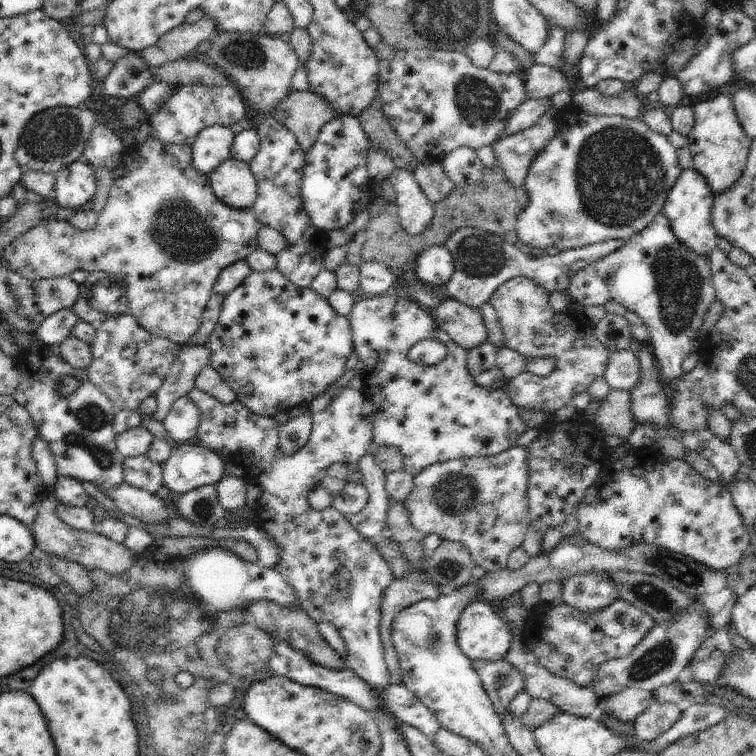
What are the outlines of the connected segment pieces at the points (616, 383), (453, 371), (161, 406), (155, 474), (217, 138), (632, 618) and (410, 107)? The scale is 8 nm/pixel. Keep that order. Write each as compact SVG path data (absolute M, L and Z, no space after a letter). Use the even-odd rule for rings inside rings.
M631 349L612 352L608 358L608 366L604 372L607 391L624 390L632 392L632 388L640 380L640 362Z
M409 294L402 296L367 296L354 304L352 311L348 314L352 335L356 345L356 352L359 359L364 362L364 368L359 371L364 380L363 395L372 400L374 406L372 412L372 444L368 446L366 454L359 461L360 470L368 488L368 504L362 512L356 515L347 514L350 526L360 532L362 537L373 540L381 537L382 530L387 526L388 504L391 498L385 490L386 473L376 464L376 450L380 446L396 446L400 448L404 456L402 470L407 471L413 477L420 474L422 470L437 463L447 462L473 457L492 457L509 450L512 445L527 432L528 426L520 418L520 411L514 402L505 394L502 389L490 389L478 386L468 368L466 368L470 352L454 343L437 322L433 319L429 310L421 307L420 304L411 299ZM425 338L435 338L448 348L448 354L440 364L424 366L416 364L408 358L410 348Z
M188 344L181 346L176 361L174 362L168 378L156 392L155 398L158 409L153 418L158 422L163 422L168 415L172 404L188 395L188 392L195 387L196 376L200 374L202 368L209 364L210 350L206 344Z
M145 455L126 457L123 460L124 483L150 494L156 494L162 485L164 464L154 464Z
M214 124L204 128L192 144L192 168L210 175L218 166L231 158L235 138L230 127Z
M621 598L612 602L607 608L582 612L570 604L558 604L551 607L550 604L539 603L529 612L525 634L526 651L532 652L536 661L542 668L556 676L570 680L576 685L589 686L596 676L596 672L610 660L623 659L630 656L639 646L644 636L654 627L655 621L650 614L641 612L634 604Z
M388 47L375 51L380 62L377 91L382 100L382 113L420 164L441 162L450 152L461 147L475 151L492 145L506 130L512 114L528 99L525 80L518 74L498 74L488 68L478 68L462 51L416 49L402 52Z

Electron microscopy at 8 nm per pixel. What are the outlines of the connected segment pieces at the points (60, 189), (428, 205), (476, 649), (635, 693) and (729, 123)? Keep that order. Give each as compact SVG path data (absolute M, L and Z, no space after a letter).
M77 160L55 174L54 196L61 208L87 207L96 195L95 168Z
M395 169L391 176L402 230L412 237L422 234L433 221L434 204L428 200L410 169Z
M482 600L470 602L468 608L464 608L464 612L460 614L458 622L456 622L456 642L460 646L460 650L468 656L470 660L488 660L500 661L505 659L510 650L512 643L512 634L510 634L510 627L506 620L494 613L494 608Z
M624 688L617 691L614 696L609 695L600 699L590 717L600 721L602 714L610 714L614 720L634 723L634 720L656 701L652 690Z
M720 93L714 98L701 101L695 104L693 112L694 127L688 134L686 147L694 158L694 169L704 176L712 193L718 196L740 180L740 174L746 168L752 138L744 133L744 128L738 122L731 94Z

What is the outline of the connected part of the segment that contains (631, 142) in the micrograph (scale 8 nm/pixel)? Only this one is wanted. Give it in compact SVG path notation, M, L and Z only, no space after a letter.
M582 113L580 120L576 124L570 124L562 130L558 130L556 136L544 146L544 150L536 156L536 160L532 160L530 168L528 168L526 180L523 188L528 192L529 202L518 214L515 233L520 242L530 245L534 248L548 249L552 246L558 248L561 252L571 249L581 248L582 246L605 242L606 240L629 240L634 234L644 231L646 226L652 223L652 220L663 212L668 194L674 188L676 180L680 178L683 170L678 161L676 148L672 146L665 135L657 134L644 124L642 118L628 119L620 116L604 116L604 115L587 115Z

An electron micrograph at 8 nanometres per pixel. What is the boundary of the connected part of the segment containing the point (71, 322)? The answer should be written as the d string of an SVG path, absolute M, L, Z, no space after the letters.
M63 309L48 316L35 332L37 338L46 346L62 344L76 328L80 318L69 309Z

